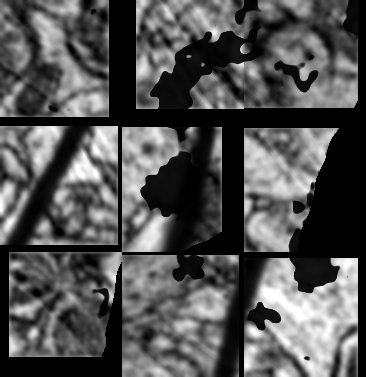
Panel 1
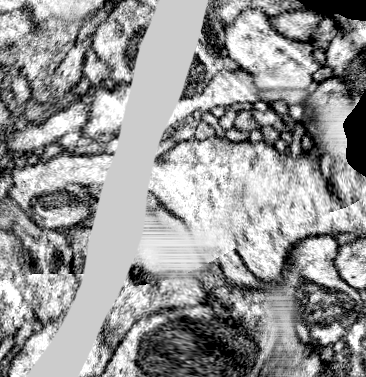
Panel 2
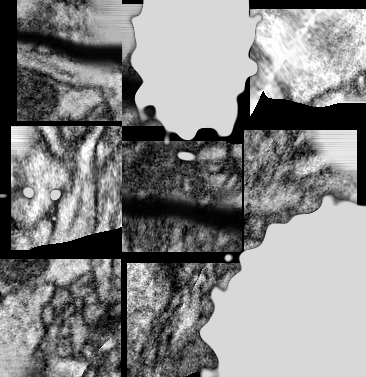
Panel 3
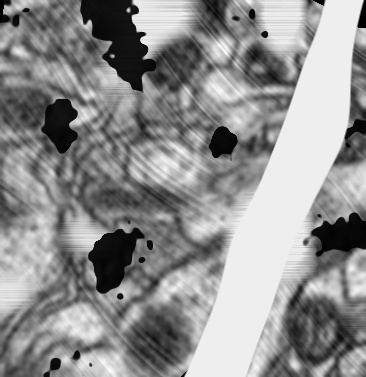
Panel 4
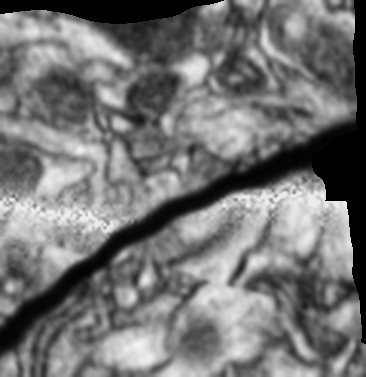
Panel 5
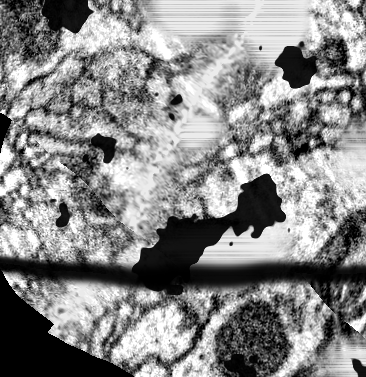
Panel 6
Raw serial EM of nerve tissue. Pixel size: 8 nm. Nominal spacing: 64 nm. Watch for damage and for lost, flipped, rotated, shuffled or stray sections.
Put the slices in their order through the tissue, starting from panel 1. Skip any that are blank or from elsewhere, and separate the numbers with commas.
1, 2, 6, 4, 5, 3

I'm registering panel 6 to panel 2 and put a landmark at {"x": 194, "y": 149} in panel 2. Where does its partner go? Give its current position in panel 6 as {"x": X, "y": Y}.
{"x": 249, "y": 162}

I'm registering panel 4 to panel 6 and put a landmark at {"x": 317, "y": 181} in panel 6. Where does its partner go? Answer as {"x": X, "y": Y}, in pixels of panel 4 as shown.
{"x": 254, "y": 175}

